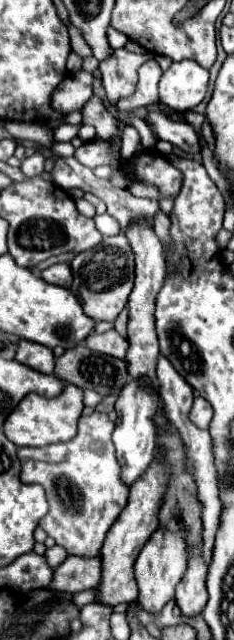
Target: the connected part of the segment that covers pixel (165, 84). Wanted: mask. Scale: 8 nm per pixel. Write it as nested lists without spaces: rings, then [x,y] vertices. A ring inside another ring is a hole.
[[[197,61],[171,63],[159,81],[159,99],[175,111],[189,111],[203,101],[207,81],[209,71]]]

